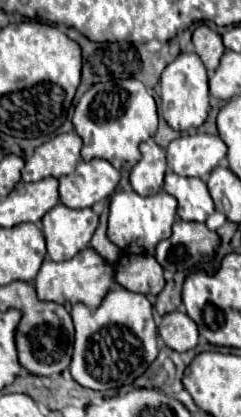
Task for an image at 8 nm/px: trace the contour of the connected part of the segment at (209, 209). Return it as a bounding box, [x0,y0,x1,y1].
[162,172,214,222]

